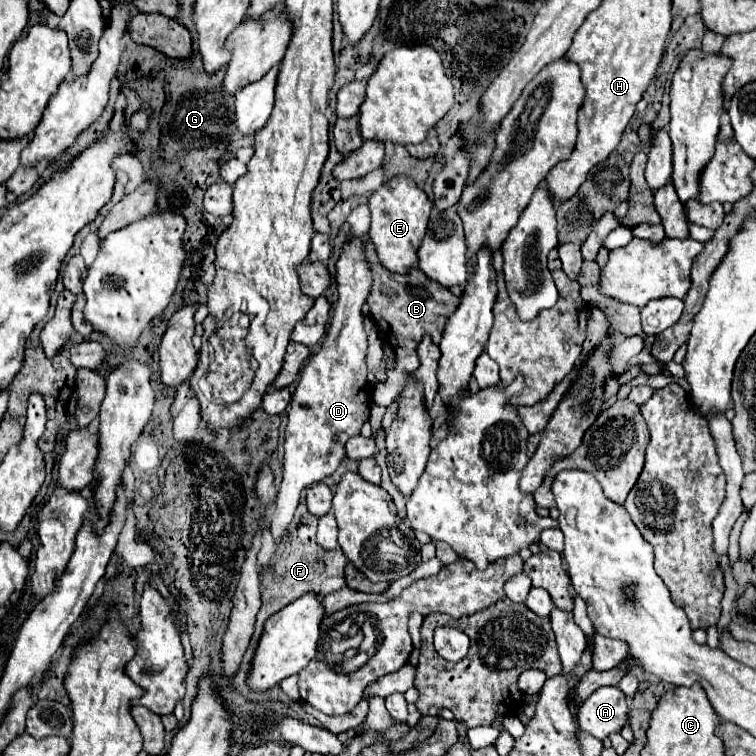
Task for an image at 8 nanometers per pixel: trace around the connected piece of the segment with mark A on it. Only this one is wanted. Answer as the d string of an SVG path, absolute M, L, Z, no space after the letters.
M601 687L577 711L579 725L597 739L605 739L611 733L619 733L629 721L629 707L619 687Z

